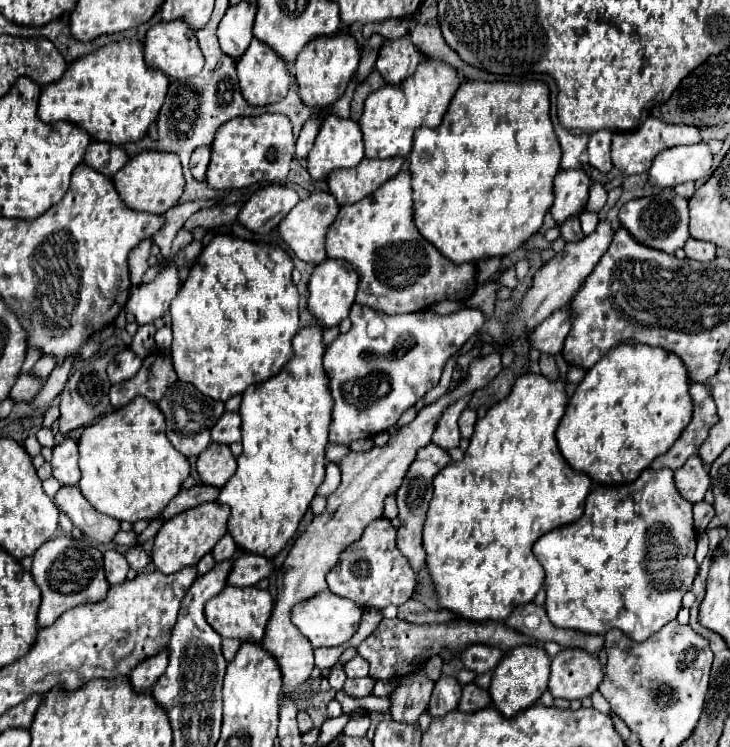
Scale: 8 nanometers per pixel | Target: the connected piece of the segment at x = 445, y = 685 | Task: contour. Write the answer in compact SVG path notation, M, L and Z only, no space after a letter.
M441 676L435 682L431 702L429 702L429 714L431 716L445 716L453 708L457 708L461 696L461 684L453 676Z

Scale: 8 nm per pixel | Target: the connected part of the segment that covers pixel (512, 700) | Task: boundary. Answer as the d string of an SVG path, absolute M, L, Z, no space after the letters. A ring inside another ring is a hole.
M525 644L525 646L517 646L509 650L503 656L503 660L497 664L497 668L493 670L493 680L489 686L489 694L491 694L495 708L499 708L503 716L513 716L515 712L521 712L523 708L529 708L533 702L537 702L541 694L547 690L549 664L551 660L547 652L539 646Z

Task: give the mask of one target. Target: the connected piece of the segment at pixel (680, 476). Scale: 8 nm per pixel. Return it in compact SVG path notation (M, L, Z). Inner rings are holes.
M697 454L691 456L687 460L687 464L683 464L683 468L675 470L675 484L685 500L689 500L693 504L703 500L703 496L709 488L709 476Z

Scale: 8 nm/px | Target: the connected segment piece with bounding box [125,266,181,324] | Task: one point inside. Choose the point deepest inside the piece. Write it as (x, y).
(148, 302)

